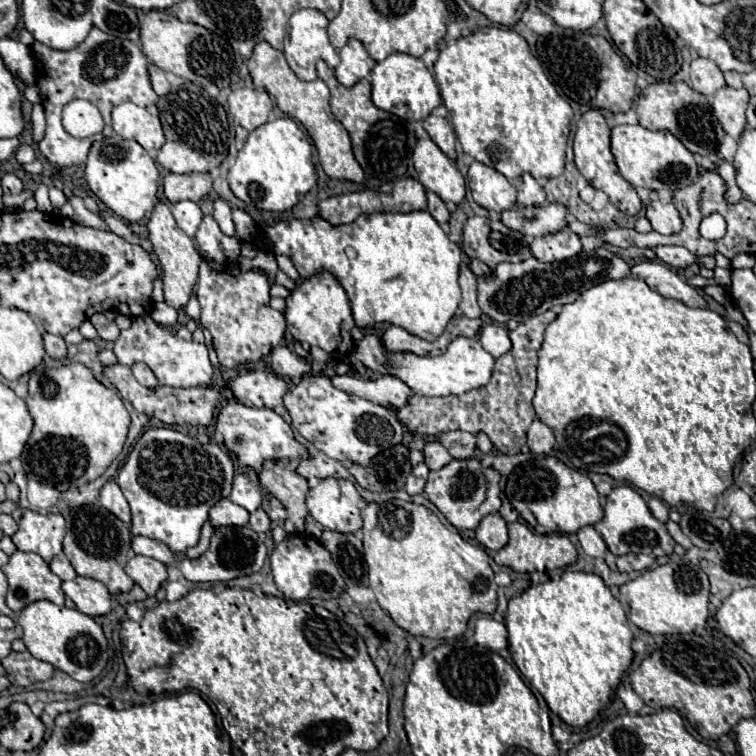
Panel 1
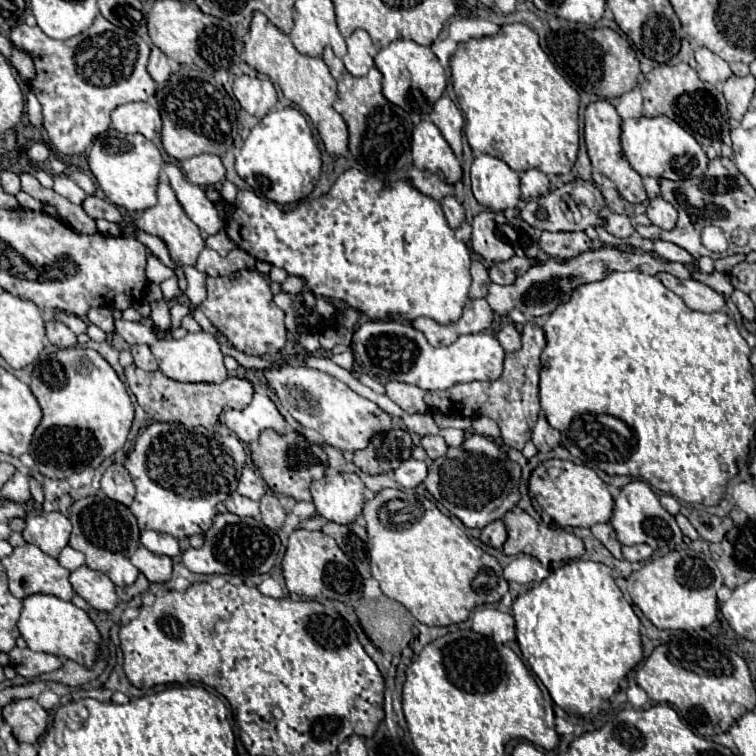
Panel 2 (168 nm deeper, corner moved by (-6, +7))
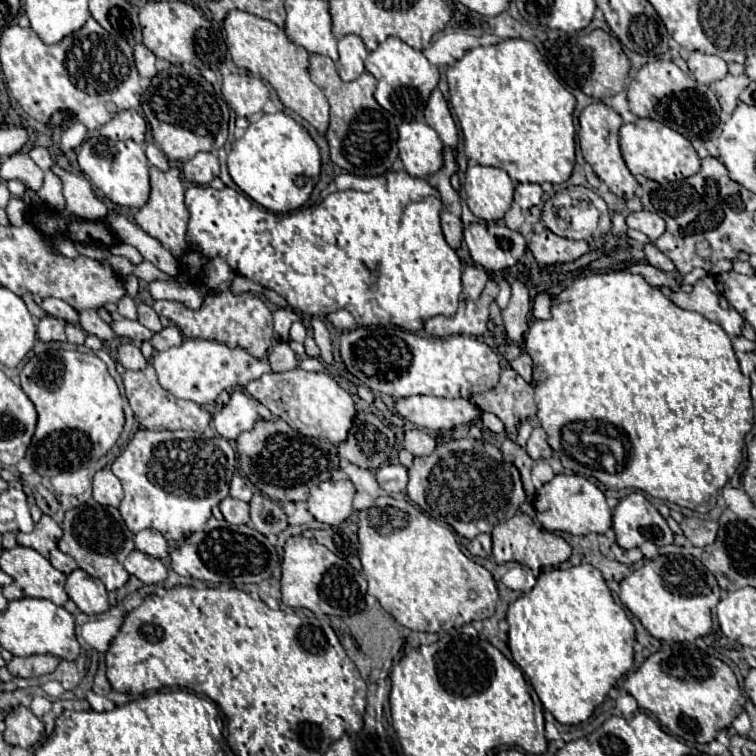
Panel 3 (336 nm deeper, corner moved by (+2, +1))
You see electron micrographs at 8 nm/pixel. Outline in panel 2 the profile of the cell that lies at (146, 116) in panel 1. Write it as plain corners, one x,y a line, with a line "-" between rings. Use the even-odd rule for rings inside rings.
156,92
146,102
132,100
130,104
118,106
112,112
112,126
118,132
126,132
126,134
140,132
148,140
156,140
160,136
160,130
162,130
162,120
160,120

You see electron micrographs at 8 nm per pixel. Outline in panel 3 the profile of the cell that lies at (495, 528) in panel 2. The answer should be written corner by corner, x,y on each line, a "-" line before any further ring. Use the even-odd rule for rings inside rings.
478,534
474,540
470,540
468,550
472,556
492,558
492,536
490,534

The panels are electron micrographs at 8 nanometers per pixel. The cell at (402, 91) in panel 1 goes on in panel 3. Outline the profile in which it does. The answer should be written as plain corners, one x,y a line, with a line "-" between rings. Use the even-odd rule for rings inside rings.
388,38
374,52
368,54
364,66
378,80
374,98
384,110
404,122
424,122
424,108
430,98
430,92
438,86
440,74
438,68
430,64
420,50
414,50
400,38

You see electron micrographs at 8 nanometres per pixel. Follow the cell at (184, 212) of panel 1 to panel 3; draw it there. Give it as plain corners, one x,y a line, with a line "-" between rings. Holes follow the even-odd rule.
146,144
146,156
148,156
150,164
156,166
158,170
162,170
162,172
168,172
168,170
170,170
168,160
166,160
166,156
162,154
162,150
158,150
158,146
154,146
154,144

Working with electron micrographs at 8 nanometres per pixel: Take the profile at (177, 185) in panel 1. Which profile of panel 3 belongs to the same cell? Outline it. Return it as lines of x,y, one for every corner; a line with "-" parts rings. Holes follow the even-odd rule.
200,152
182,164
182,174
192,184
208,184
220,174
218,158
212,152

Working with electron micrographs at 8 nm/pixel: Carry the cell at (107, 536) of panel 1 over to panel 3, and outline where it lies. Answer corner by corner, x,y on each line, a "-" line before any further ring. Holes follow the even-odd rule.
98,502
76,506
66,512
62,530
64,530
64,536
60,538
58,548
60,552
70,554
76,560
80,570
90,574
92,578
102,580
106,590
118,590
128,582
130,574
124,570
122,562
134,550
134,534
122,522
118,508
102,506

